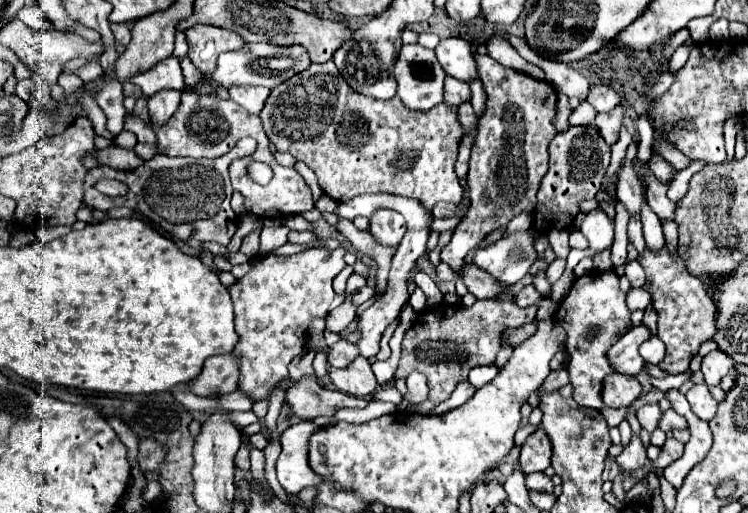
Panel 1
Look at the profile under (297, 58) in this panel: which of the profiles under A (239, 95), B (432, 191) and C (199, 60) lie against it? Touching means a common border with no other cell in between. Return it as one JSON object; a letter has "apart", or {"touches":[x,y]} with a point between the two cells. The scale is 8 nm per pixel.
{"A":{"touches":[250,85]},"B":{"touches":[292,76]},"C":{"touches":[220,54]}}

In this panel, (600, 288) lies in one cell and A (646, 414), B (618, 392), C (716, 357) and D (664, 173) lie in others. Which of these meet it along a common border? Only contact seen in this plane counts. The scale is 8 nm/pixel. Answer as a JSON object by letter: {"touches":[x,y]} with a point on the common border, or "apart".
{"A":"apart","B":{"touches":[601,388]},"C":"apart","D":"apart"}

